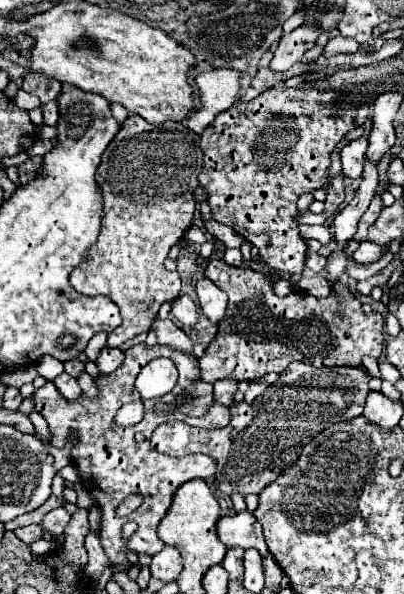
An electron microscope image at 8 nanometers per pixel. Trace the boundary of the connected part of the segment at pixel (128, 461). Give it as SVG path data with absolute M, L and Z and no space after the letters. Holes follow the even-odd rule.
M136 345L132 347L130 351L126 351L126 359L124 359L124 365L116 369L116 373L112 375L102 375L102 379L96 381L96 387L98 387L98 399L96 401L90 401L86 399L84 395L70 403L70 401L64 401L64 397L58 393L56 385L54 383L46 383L44 387L36 389L34 391L34 407L36 411L48 421L48 427L50 427L50 433L52 433L52 445L62 449L64 447L64 441L66 441L66 435L74 429L78 431L78 443L74 445L72 449L72 463L78 467L80 471L80 479L82 479L82 485L88 489L88 493L92 495L92 499L96 501L96 505L102 509L104 517L102 517L102 529L100 529L100 537L102 537L102 547L106 551L106 555L110 557L110 561L114 565L126 565L128 559L126 559L126 547L132 549L134 553L148 553L148 555L156 555L164 543L160 541L156 529L158 529L158 523L160 519L166 515L168 507L172 505L172 497L176 493L176 489L180 485L184 485L186 481L192 481L192 479L204 479L210 487L212 493L216 493L216 461L208 455L202 455L202 453L196 453L196 455L186 455L186 457L168 457L168 455L162 455L158 453L154 447L150 447L150 437L152 437L152 431L163 423L178 419L178 421L184 421L192 427L202 427L202 429L220 429L220 427L226 427L230 423L230 409L220 405L220 403L214 403L208 411L206 417L202 419L190 419L182 413L172 413L169 415L156 415L154 413L154 405L156 403L172 403L176 399L176 395L180 393L180 389L184 389L186 385L194 383L196 379L200 377L200 369L198 369L198 361L196 357L188 355L188 353L180 353L180 351L174 351L170 347L164 347L164 345L156 345L152 349L146 351L144 345ZM156 357L168 357L172 359L172 363L178 367L178 383L170 393L166 393L164 397L158 397L158 399L146 399L144 401L144 407L146 407L146 417L134 425L134 427L128 427L128 429L122 429L122 427L116 427L114 425L114 415L118 413L118 409L124 405L124 403L132 403L136 399L140 399L138 391L134 389L134 381L140 373L140 369L150 363L152 359ZM134 433L144 433L146 441L144 443L136 443L134 441ZM132 493L138 493L144 497L144 505L134 511L130 517L116 517L116 509L118 505ZM128 521L136 521L138 523L138 529L136 533L130 537L128 543L122 541L122 535L120 535L120 529L124 523Z

